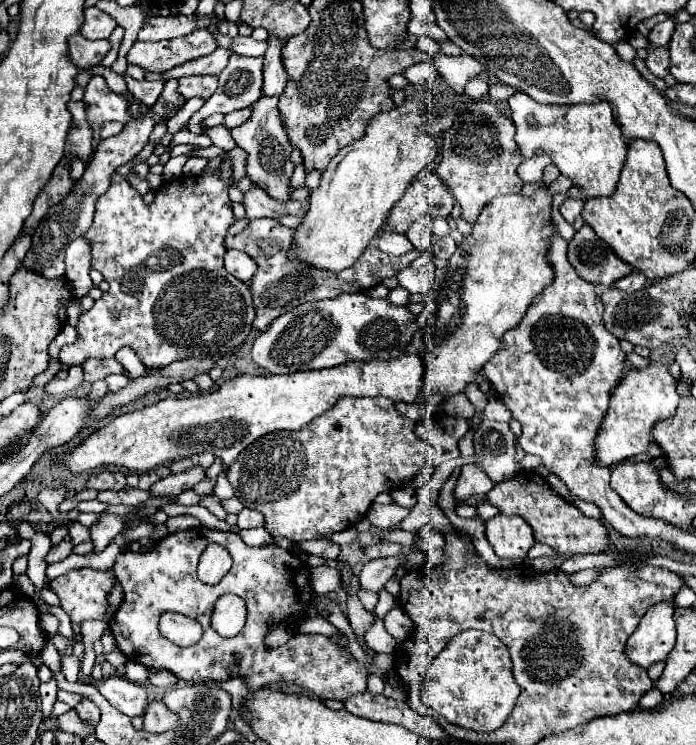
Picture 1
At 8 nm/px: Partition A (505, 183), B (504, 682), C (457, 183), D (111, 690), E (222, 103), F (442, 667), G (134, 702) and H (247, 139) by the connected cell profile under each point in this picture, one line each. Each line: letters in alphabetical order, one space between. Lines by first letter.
A C
B F
D G
E
H

